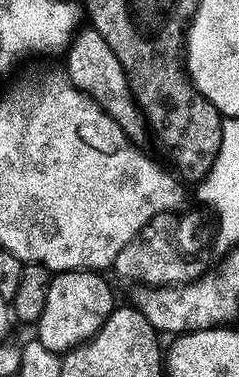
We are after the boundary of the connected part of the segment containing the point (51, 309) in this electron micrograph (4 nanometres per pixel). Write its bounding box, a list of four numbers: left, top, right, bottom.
[35,270,112,354]

